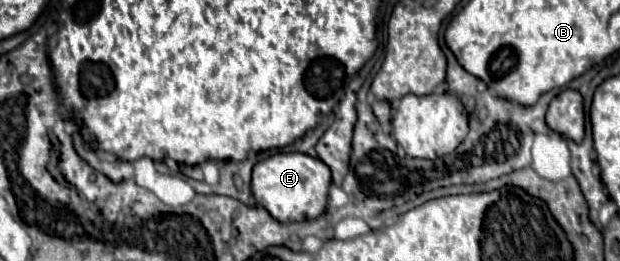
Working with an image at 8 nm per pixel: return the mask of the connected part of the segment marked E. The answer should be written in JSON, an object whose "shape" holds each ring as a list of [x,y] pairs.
{"shape":[[[275,153],[253,167],[253,197],[259,207],[267,209],[279,223],[299,223],[317,219],[327,205],[327,191],[331,183],[329,167],[309,155]]]}

